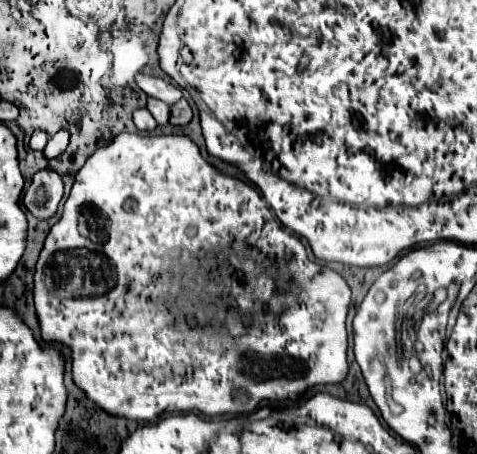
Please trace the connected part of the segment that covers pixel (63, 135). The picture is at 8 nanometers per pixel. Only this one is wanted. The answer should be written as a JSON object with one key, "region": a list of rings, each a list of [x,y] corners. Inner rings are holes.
{"region":[[[58,131],[58,133],[46,143],[46,147],[42,149],[42,153],[44,153],[46,159],[54,159],[54,157],[58,157],[66,147],[68,147],[68,131]]]}

